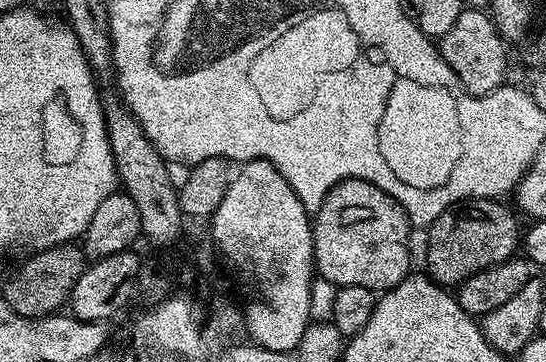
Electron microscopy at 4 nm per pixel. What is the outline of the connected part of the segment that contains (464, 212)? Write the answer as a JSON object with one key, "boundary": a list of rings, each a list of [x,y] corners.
{"boundary":[[[467,199],[456,207],[450,207],[428,227],[429,244],[425,247],[425,263],[429,266],[427,274],[433,282],[453,289],[467,277],[506,263],[518,254],[518,216],[512,210],[509,212],[503,204],[496,199]]]}

